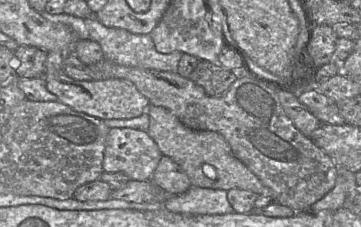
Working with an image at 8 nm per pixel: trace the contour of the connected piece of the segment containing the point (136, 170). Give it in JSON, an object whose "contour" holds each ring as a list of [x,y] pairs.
{"contour":[[[113,128],[107,135],[102,168],[105,173],[125,173],[130,180],[149,181],[161,157],[147,132]]]}

